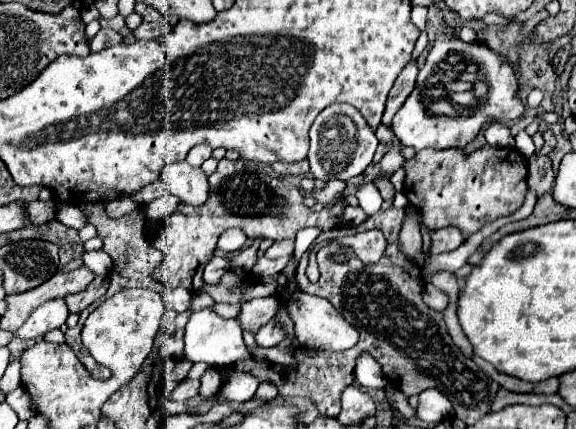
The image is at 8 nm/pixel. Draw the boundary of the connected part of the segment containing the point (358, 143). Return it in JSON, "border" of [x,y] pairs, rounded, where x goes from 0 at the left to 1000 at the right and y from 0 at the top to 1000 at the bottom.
{"border":[[[592,240],[571,245],[550,268],[547,287],[540,291],[540,343],[533,361],[533,375],[540,380],[540,403],[547,417],[557,422],[606,422],[609,413],[627,408],[644,385],[655,333],[658,329],[651,319],[651,305],[634,287],[620,254]]]}

